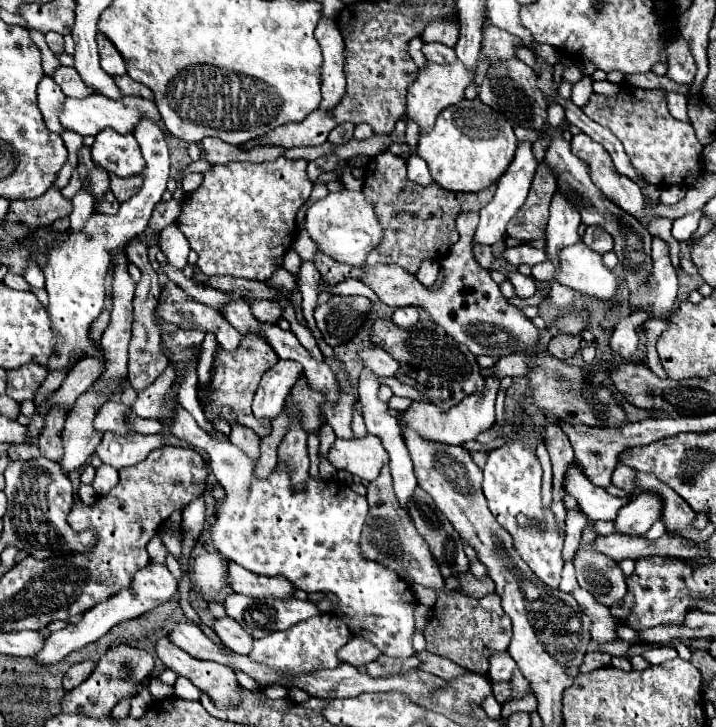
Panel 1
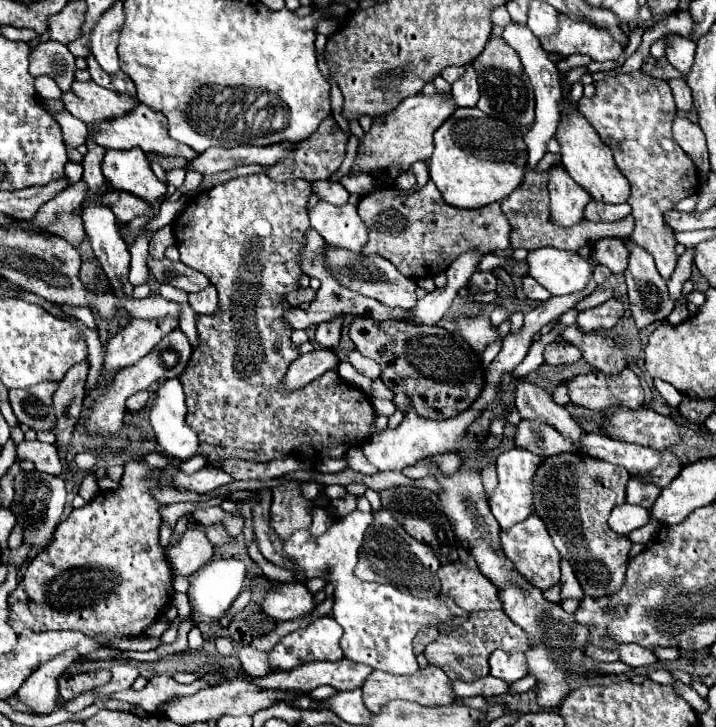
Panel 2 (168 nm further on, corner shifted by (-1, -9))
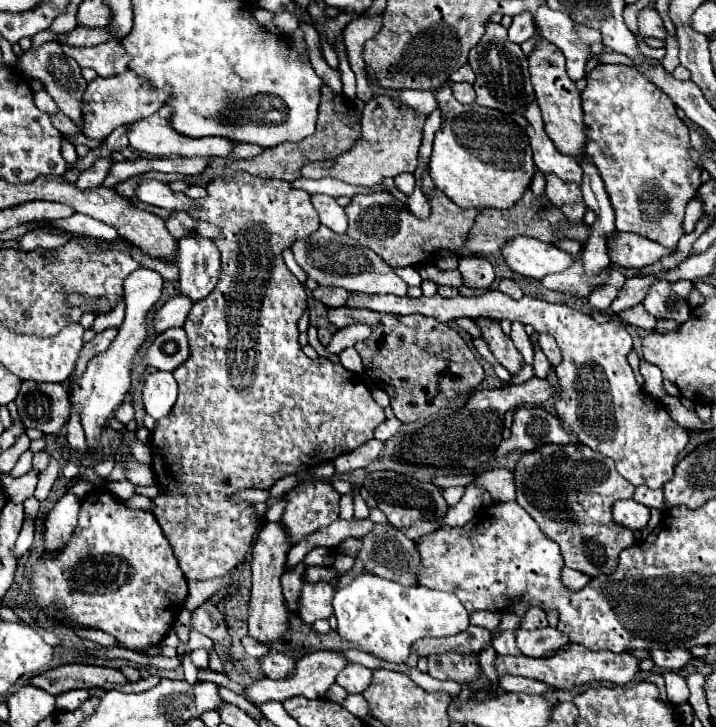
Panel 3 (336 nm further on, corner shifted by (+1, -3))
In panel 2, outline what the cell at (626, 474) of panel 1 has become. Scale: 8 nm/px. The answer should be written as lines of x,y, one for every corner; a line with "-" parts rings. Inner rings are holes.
631,478
629,484
627,484
627,502
629,504
639,504
639,506
649,510
655,504
655,500
659,498
659,492
661,490
657,486
643,484
643,482

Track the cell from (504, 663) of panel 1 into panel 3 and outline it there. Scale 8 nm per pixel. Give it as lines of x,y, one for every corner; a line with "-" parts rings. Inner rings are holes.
499,632
493,638
493,648
499,656
521,656
515,644
515,632

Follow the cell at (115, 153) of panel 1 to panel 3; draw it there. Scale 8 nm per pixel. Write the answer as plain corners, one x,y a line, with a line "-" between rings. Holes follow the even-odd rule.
155,178
141,180
135,188
135,196
137,196
137,200
141,200
145,204
153,204
153,206
169,208
169,210
191,210
195,204
193,198
187,198
185,194
173,192
169,188
169,184
159,182

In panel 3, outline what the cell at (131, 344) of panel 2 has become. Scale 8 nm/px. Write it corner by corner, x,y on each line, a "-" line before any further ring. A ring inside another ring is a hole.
173,296
171,300
167,300
157,312
155,312
155,318
153,318
153,328
157,334
169,330
169,328
177,328
177,326
183,326
185,322
185,316
189,314
193,302
189,300
189,296

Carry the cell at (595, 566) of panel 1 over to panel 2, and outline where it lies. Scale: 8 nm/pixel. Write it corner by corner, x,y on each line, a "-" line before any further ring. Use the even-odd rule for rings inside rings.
581,454
545,458
533,476
533,512
545,522
561,556
569,556
579,584
591,598
609,596
623,586
627,558
633,542
611,532
607,518
613,506
625,502
629,482
625,468

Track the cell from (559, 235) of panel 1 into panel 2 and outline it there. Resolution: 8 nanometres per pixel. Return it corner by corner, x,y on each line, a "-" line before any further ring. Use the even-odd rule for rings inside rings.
561,164
549,168
549,196
551,196
551,220
561,226
573,226
583,220
583,210
591,200
591,194
581,188

